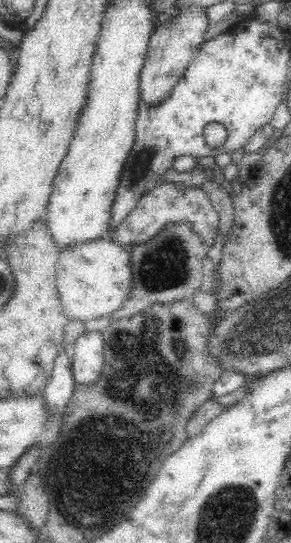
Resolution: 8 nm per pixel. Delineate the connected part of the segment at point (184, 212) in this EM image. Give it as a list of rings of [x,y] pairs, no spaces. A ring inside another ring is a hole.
[[[162,182],[155,187],[148,195],[145,195],[137,203],[132,214],[118,227],[115,236],[118,243],[134,246],[152,239],[164,225],[172,221],[189,221],[193,223],[196,233],[205,241],[207,246],[212,245],[216,237],[216,225],[219,225],[219,216],[210,204],[210,198],[202,188],[188,188]]]

